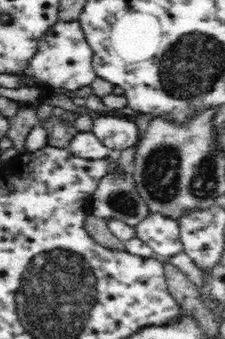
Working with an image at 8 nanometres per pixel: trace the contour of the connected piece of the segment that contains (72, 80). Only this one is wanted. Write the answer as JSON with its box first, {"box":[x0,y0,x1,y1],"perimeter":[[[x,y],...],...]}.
{"box":[25,20,96,91],"perimeter":[[[78,20],[58,22],[42,37],[42,47],[30,61],[25,74],[30,75],[30,86],[44,86],[50,91],[54,88],[66,88],[76,91],[80,87],[88,87],[96,79],[93,69],[93,50],[86,40],[85,31]]]}

